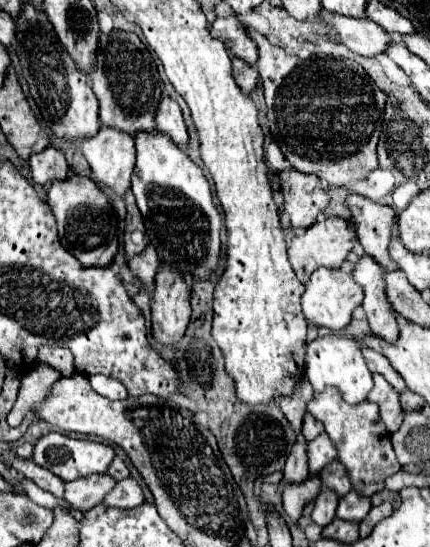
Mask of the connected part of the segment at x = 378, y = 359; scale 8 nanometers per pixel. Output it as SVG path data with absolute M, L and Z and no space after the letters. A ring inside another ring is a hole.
M363 348L363 356L365 356L367 366L369 366L371 372L381 374L381 376L383 376L383 378L385 378L397 392L407 390L407 384L403 382L401 374L391 366L391 362L387 362L387 358L385 358L383 354L379 354L379 352L371 350L371 348Z

